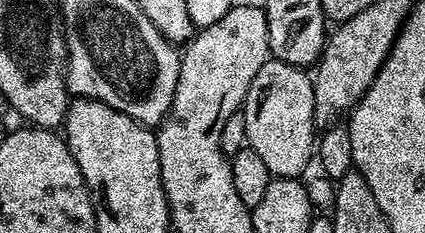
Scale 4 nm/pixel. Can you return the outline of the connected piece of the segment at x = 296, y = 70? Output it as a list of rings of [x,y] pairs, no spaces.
[[[271,57],[261,69],[257,69],[257,77],[253,77],[253,85],[249,85],[247,95],[243,99],[242,112],[245,117],[245,133],[250,147],[265,161],[265,169],[276,179],[299,179],[302,171],[313,163],[313,152],[317,147],[317,128],[313,117],[313,79],[304,68],[294,67],[285,61]]]

